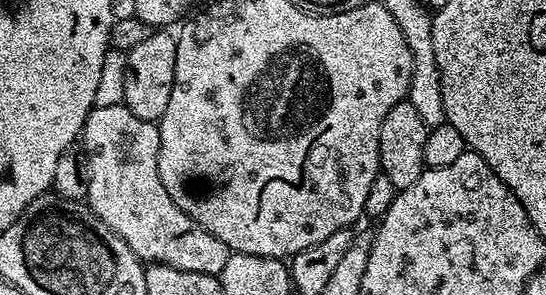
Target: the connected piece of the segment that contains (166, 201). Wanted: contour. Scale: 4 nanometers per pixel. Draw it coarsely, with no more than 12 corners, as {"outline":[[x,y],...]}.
{"outline":[[95,106],[86,203],[140,262],[222,274],[232,251],[173,204],[159,128]]}

